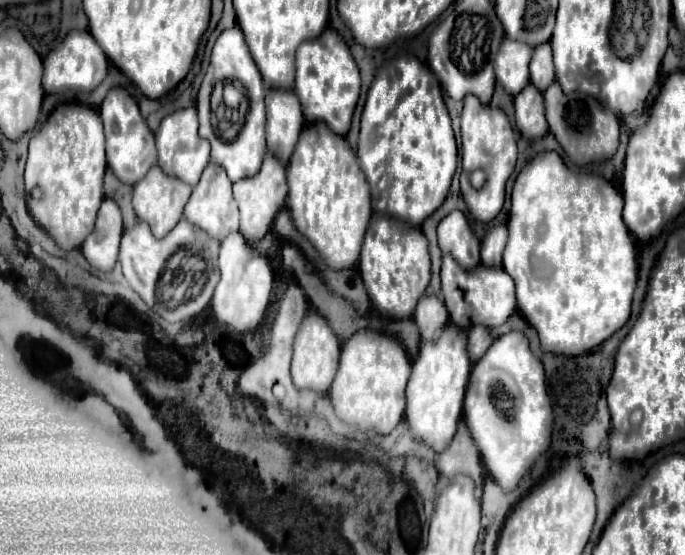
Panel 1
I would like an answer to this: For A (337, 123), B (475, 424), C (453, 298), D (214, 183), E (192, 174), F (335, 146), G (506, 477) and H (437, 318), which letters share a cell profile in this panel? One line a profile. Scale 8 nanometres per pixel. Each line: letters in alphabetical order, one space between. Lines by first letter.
A
B G
C
D
E
F
H

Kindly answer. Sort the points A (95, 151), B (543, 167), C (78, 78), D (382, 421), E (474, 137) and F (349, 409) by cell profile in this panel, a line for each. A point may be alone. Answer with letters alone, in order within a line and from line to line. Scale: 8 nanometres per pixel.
A
B
C
D F
E

